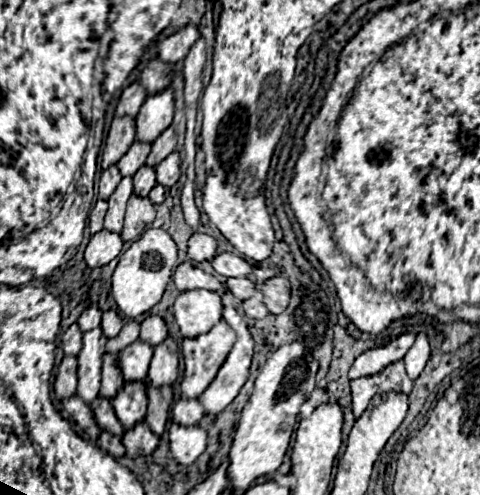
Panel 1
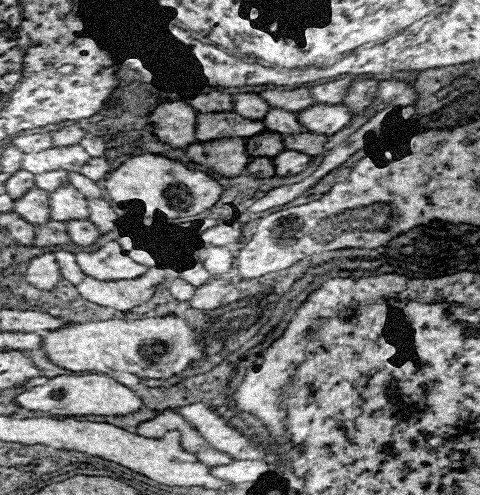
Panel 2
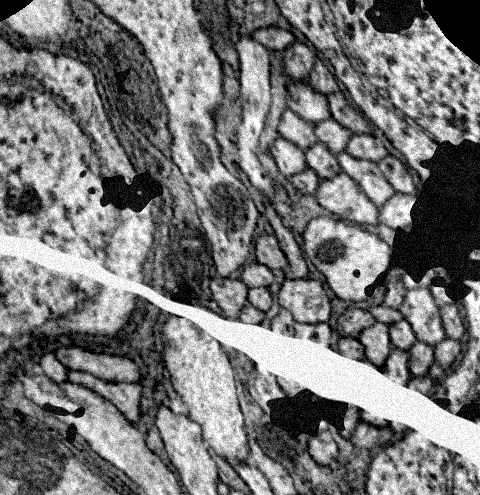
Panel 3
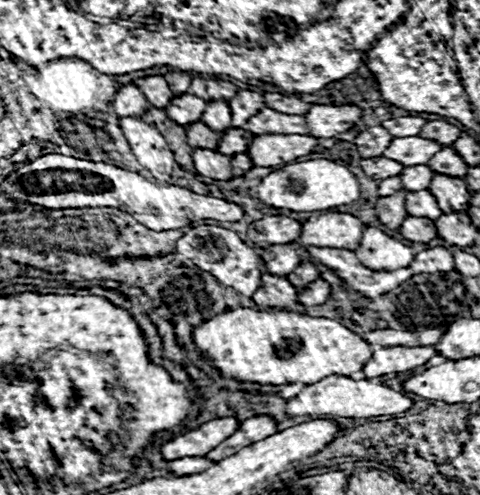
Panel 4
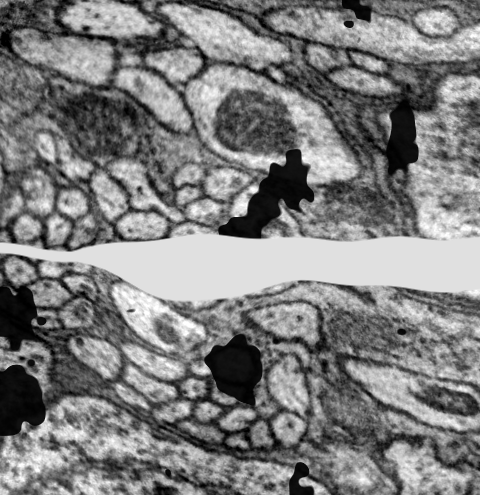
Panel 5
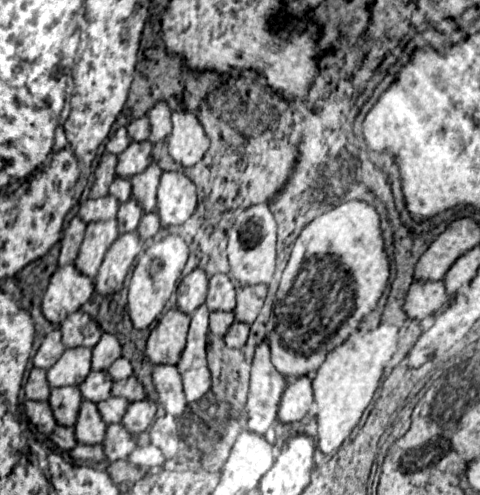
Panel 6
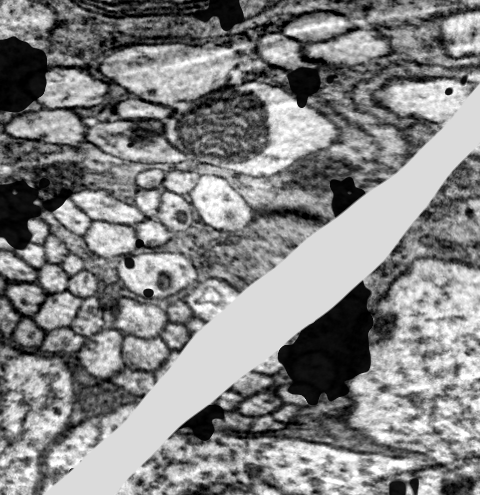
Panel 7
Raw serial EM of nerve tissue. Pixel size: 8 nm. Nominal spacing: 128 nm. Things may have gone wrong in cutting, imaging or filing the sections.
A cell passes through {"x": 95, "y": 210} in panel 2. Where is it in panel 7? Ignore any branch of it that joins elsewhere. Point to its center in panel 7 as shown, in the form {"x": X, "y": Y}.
{"x": 53, "y": 250}

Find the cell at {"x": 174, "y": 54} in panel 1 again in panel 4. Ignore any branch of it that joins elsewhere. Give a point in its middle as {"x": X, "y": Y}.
{"x": 131, "y": 100}

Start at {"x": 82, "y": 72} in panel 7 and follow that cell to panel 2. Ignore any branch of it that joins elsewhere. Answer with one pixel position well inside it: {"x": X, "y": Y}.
{"x": 0, "y": 371}

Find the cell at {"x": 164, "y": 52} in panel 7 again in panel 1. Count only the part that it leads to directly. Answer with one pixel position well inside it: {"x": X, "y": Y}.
{"x": 320, "y": 435}

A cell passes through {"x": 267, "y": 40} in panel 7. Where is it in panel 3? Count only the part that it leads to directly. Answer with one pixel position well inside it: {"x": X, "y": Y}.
{"x": 125, "y": 396}

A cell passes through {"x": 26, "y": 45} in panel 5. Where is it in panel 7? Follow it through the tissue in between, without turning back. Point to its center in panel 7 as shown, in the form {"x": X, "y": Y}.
{"x": 61, "y": 125}

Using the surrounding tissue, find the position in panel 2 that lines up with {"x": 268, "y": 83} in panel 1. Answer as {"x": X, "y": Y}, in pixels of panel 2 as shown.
{"x": 416, "y": 205}

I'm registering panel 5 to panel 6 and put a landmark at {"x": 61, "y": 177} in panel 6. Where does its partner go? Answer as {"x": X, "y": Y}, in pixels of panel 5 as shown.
{"x": 160, "y": 453}

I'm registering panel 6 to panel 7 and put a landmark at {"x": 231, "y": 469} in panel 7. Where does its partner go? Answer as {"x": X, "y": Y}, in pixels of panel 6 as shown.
{"x": 58, "y": 155}

